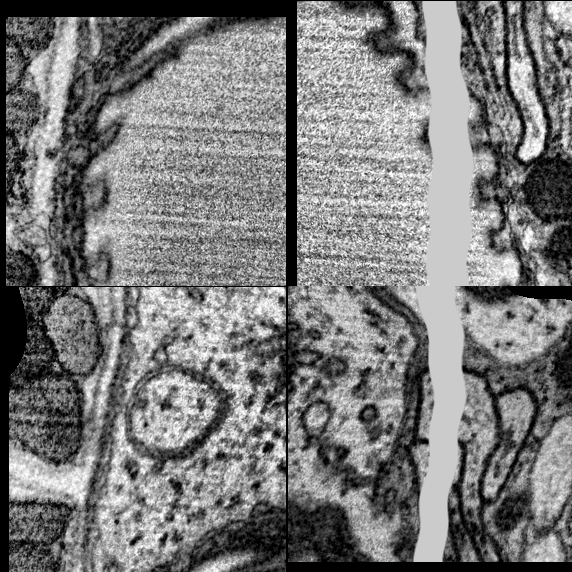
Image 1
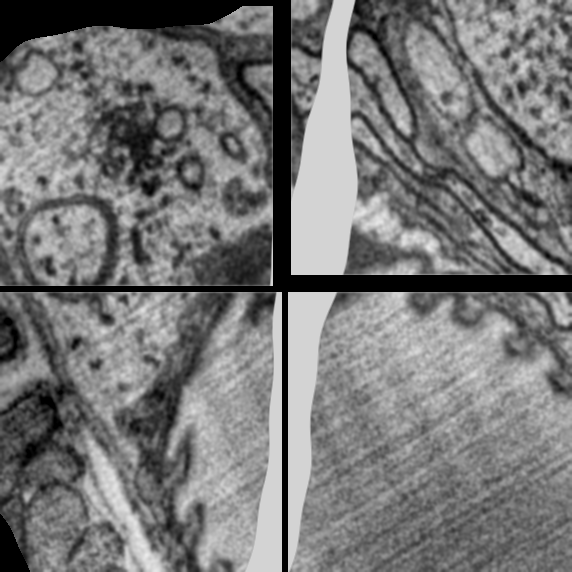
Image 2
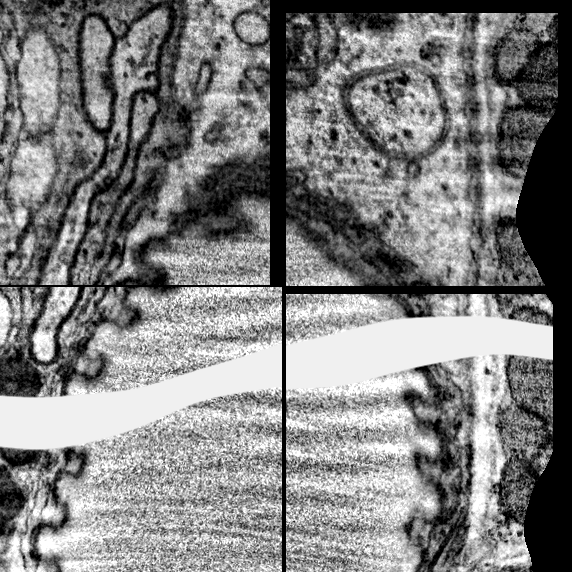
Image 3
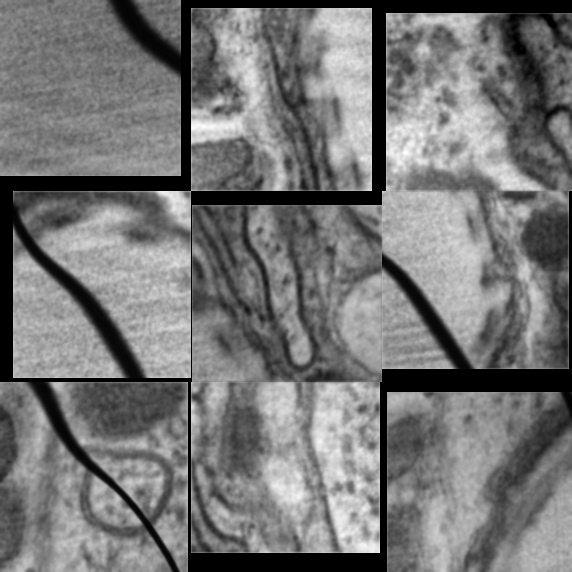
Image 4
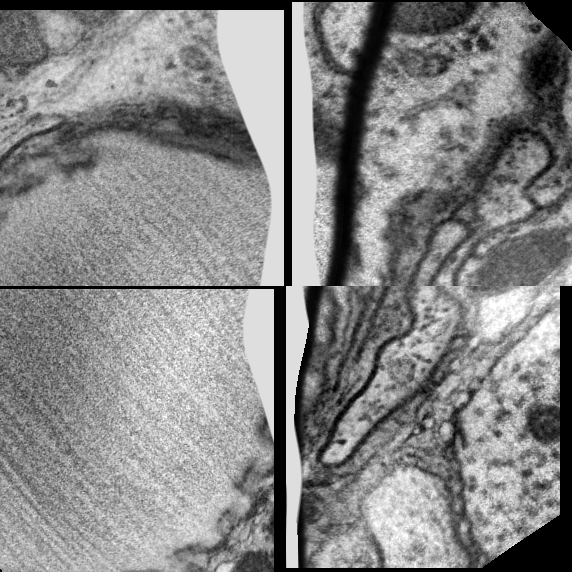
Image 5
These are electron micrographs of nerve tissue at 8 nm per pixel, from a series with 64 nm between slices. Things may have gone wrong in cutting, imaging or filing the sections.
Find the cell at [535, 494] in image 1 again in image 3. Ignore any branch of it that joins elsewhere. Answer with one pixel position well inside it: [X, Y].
[37, 72]

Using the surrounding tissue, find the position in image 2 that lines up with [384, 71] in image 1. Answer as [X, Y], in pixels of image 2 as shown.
[431, 320]

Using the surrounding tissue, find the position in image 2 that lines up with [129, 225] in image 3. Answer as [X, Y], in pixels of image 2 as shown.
[430, 229]

